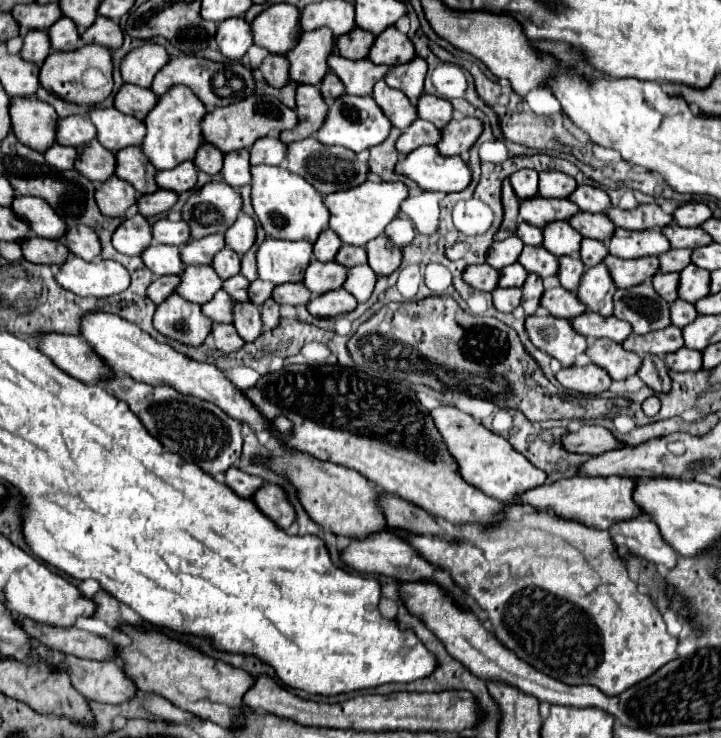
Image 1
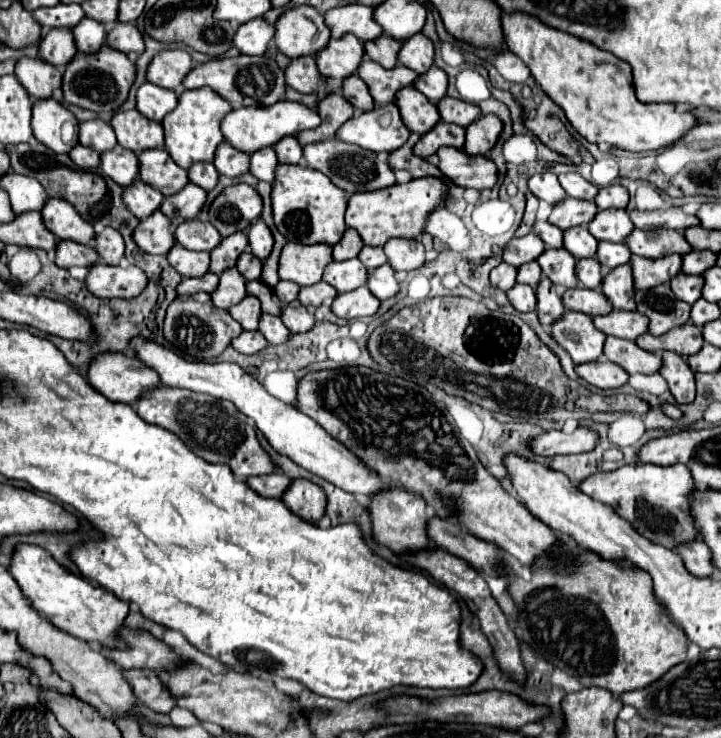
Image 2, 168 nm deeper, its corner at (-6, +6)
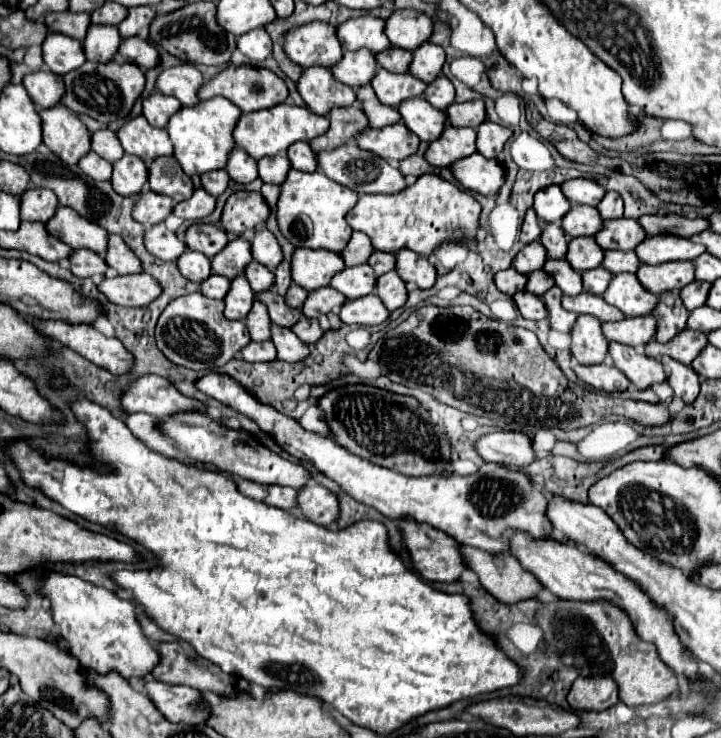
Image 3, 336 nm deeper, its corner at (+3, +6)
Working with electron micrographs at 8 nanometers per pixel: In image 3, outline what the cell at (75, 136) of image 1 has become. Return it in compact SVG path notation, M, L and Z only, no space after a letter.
M107 128L91 134L91 150L95 154L99 154L101 158L105 158L107 162L115 162L123 156L123 150L121 150L121 144L119 144L115 132L111 132Z

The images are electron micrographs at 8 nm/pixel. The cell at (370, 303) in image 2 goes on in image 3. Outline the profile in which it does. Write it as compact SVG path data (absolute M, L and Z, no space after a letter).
M375 294L357 300L345 300L345 306L341 306L339 310L341 322L349 326L377 326L385 322L387 316L389 310Z

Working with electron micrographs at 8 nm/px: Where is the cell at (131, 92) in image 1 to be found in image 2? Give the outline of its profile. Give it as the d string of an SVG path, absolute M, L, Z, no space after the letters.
M150 82L140 86L136 94L136 108L150 120L162 122L162 118L174 110L178 104L178 94L172 90L162 90Z

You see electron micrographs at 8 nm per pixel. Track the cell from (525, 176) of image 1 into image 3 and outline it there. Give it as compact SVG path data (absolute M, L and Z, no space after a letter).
M553 184L553 186L547 186L545 190L537 190L533 208L537 216L545 218L547 222L557 222L567 214L567 210L571 208L571 202L563 196L561 188Z

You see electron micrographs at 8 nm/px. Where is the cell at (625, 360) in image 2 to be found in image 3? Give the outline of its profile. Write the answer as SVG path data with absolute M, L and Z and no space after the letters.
M609 342L609 356L613 364L641 390L649 388L655 382L665 382L665 372L661 362L637 352L631 346Z

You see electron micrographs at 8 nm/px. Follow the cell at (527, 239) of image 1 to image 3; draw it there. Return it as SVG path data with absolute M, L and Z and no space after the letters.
M557 222L553 224L547 224L543 228L543 234L541 234L541 244L545 246L547 254L551 258L563 258L565 252L567 252L567 240L565 240L565 234L561 230L561 226Z

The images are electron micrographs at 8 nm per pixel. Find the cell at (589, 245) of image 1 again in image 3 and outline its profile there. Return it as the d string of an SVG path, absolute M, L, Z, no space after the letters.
M605 250L601 266L603 266L605 270L609 270L611 274L619 274L619 272L637 272L639 258L635 256L633 250L631 250L631 252L623 252L623 250Z

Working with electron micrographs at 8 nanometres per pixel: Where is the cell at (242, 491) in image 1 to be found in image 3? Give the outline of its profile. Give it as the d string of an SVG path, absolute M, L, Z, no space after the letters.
M265 486L265 490L267 490L265 502L273 504L273 506L281 506L281 510L285 508L287 512L295 512L297 490L285 488L285 486Z

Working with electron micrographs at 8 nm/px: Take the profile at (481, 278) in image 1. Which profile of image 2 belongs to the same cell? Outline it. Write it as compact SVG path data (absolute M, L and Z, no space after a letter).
M502 262L500 266L496 266L492 272L490 272L490 280L494 286L498 286L500 290L510 290L516 286L516 274L518 274L518 268Z

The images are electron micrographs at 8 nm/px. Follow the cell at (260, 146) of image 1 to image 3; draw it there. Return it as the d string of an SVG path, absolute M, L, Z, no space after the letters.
M293 142L293 146L289 146L289 150L287 150L287 158L295 170L313 172L317 168L315 154L307 142Z

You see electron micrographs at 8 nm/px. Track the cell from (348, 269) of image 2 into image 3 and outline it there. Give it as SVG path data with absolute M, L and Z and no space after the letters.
M361 264L361 266L341 270L341 274L335 274L329 284L335 290L339 290L345 298L353 300L353 298L371 294L375 290L375 280L377 278L375 278L373 268L369 264Z

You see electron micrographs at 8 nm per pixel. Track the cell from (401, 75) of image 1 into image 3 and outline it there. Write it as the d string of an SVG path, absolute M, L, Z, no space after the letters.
M441 74L433 82L427 84L423 98L427 98L427 102L431 106L435 106L437 110L445 110L453 102L453 98L455 98L455 88L453 88L451 80Z

